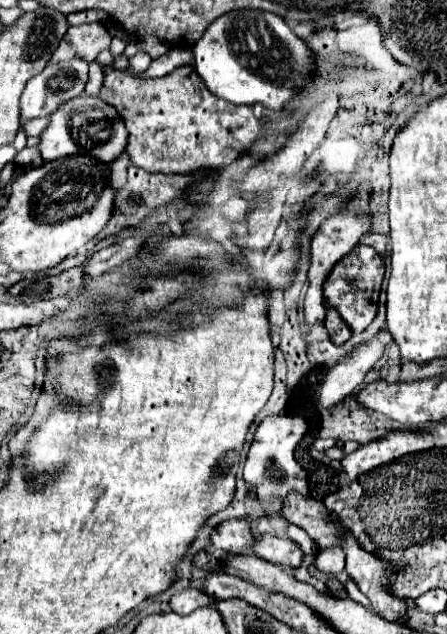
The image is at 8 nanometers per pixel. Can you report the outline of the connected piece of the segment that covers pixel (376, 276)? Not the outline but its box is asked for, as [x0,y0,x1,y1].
[323,244,385,332]

